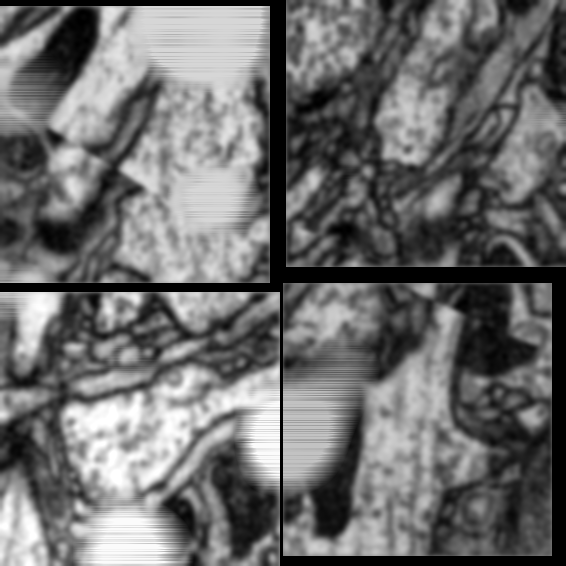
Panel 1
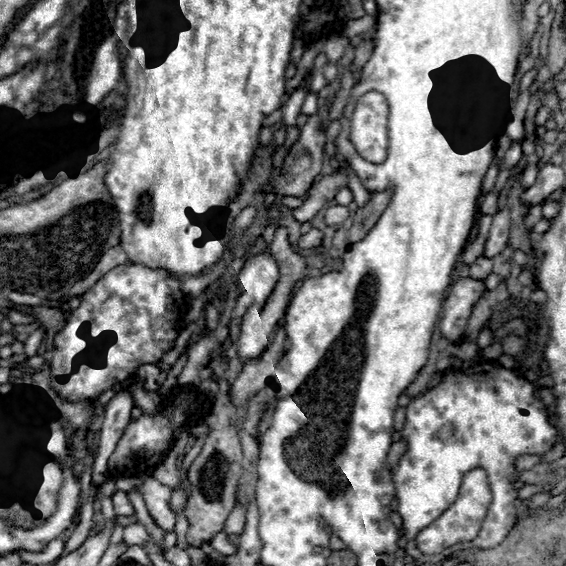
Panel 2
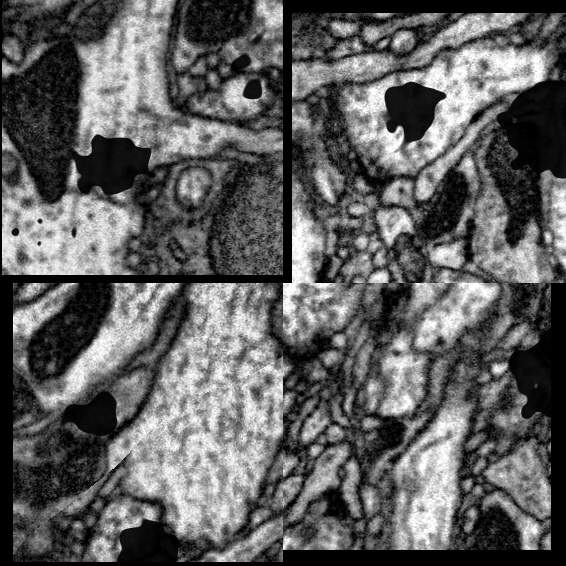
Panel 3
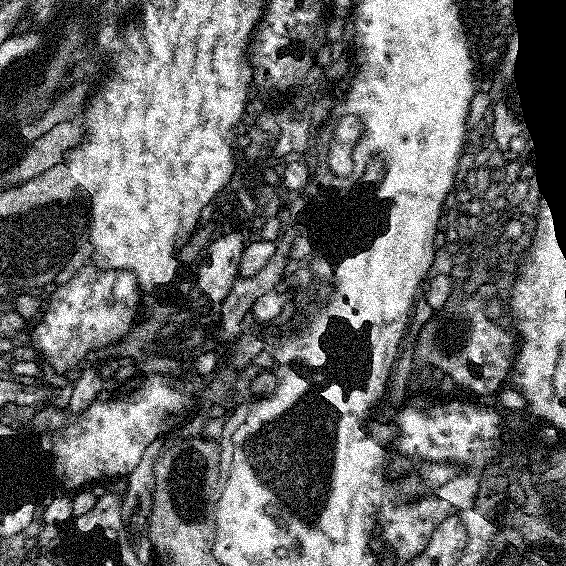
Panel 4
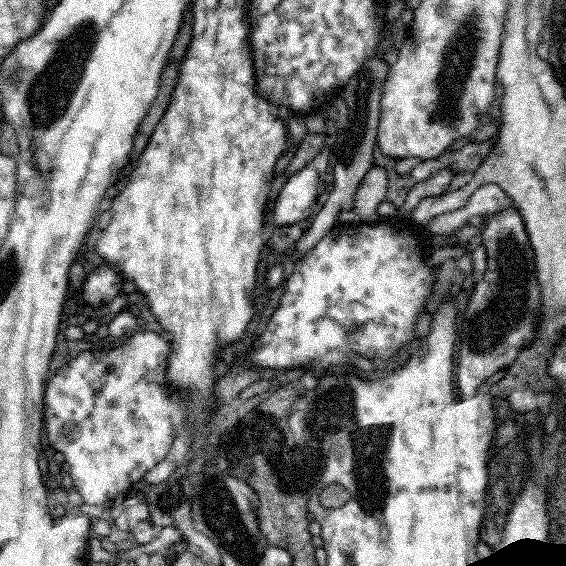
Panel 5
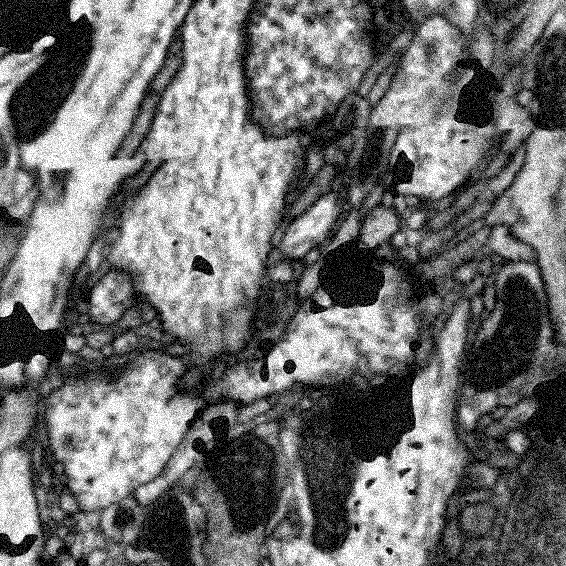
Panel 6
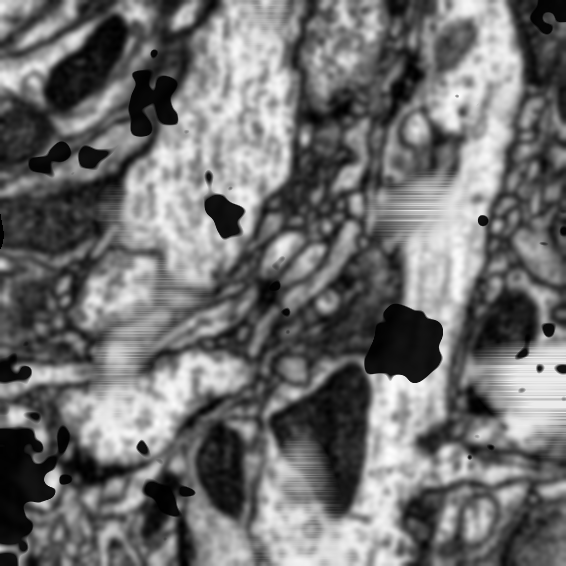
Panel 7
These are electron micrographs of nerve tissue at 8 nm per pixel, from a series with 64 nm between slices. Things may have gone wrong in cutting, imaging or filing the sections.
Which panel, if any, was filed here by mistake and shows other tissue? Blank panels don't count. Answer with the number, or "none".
none

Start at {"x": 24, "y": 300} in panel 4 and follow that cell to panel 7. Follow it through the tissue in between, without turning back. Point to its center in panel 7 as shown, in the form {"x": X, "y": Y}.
{"x": 65, "y": 285}

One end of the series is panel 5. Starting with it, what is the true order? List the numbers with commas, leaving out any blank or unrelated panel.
5, 6, 1, 3, 7, 4, 2

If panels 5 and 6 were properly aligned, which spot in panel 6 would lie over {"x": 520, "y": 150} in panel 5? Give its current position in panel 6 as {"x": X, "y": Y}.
{"x": 535, "y": 192}

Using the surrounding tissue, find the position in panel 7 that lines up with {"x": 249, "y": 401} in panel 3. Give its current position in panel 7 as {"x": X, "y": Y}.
{"x": 241, "y": 157}

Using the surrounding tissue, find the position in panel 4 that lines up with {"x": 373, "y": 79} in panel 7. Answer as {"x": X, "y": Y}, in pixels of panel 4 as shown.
{"x": 316, "y": 80}

